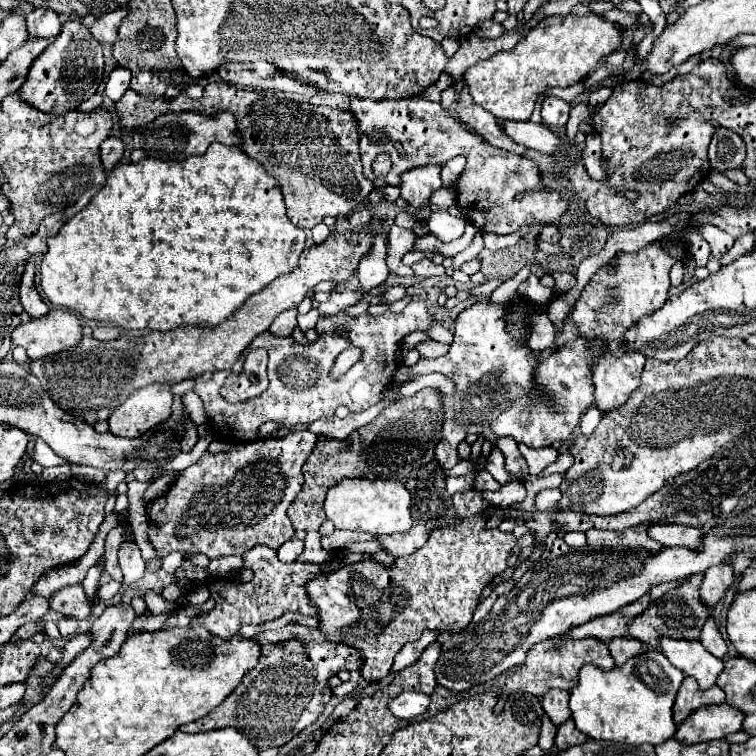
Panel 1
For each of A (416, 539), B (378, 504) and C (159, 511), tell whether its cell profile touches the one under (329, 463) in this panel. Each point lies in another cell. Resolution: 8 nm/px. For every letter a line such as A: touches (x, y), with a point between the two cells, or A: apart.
A: touches (422, 466)
B: touches (356, 478)
C: touches (301, 486)

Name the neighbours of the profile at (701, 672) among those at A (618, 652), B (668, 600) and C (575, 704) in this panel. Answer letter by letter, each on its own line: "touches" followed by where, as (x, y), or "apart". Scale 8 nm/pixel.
A: apart
B: touches (676, 639)
C: touches (673, 663)

